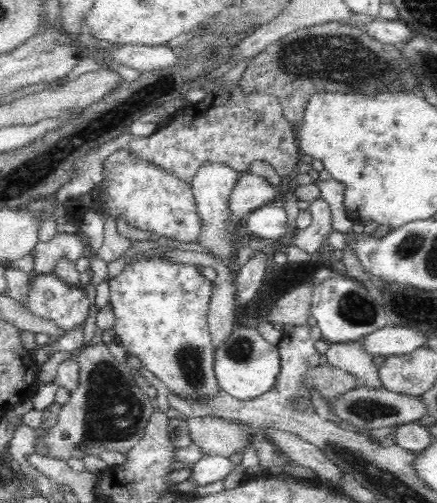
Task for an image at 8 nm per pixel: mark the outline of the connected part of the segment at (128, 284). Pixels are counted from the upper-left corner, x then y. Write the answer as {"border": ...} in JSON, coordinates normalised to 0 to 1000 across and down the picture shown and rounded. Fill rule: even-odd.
{"border":[[[375,503],[359,505],[341,515],[323,515],[311,521],[300,521],[295,527],[286,527],[281,539],[249,557],[252,575],[252,604],[265,630],[265,644],[261,654],[265,656],[265,670],[275,670],[284,692],[291,702],[311,706],[327,720],[330,734],[339,734],[346,742],[352,742],[387,773],[389,781],[396,781],[414,791],[428,791],[432,795],[462,795],[465,791],[481,791],[499,779],[499,761],[490,740],[492,700],[483,664],[474,646],[474,624],[481,600],[481,590],[487,575],[487,561],[478,559],[471,551],[465,551],[458,541],[460,525],[446,523],[394,523],[375,511]]]}

